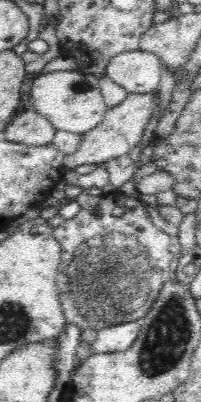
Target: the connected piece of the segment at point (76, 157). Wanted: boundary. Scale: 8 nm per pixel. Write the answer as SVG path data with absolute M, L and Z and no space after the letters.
M154 92L129 93L122 103L112 109L107 109L104 119L94 129L82 134L80 147L70 155L65 155L65 171L74 170L79 165L103 165L116 157L130 153L140 143L142 133L154 113L154 109L156 109Z

